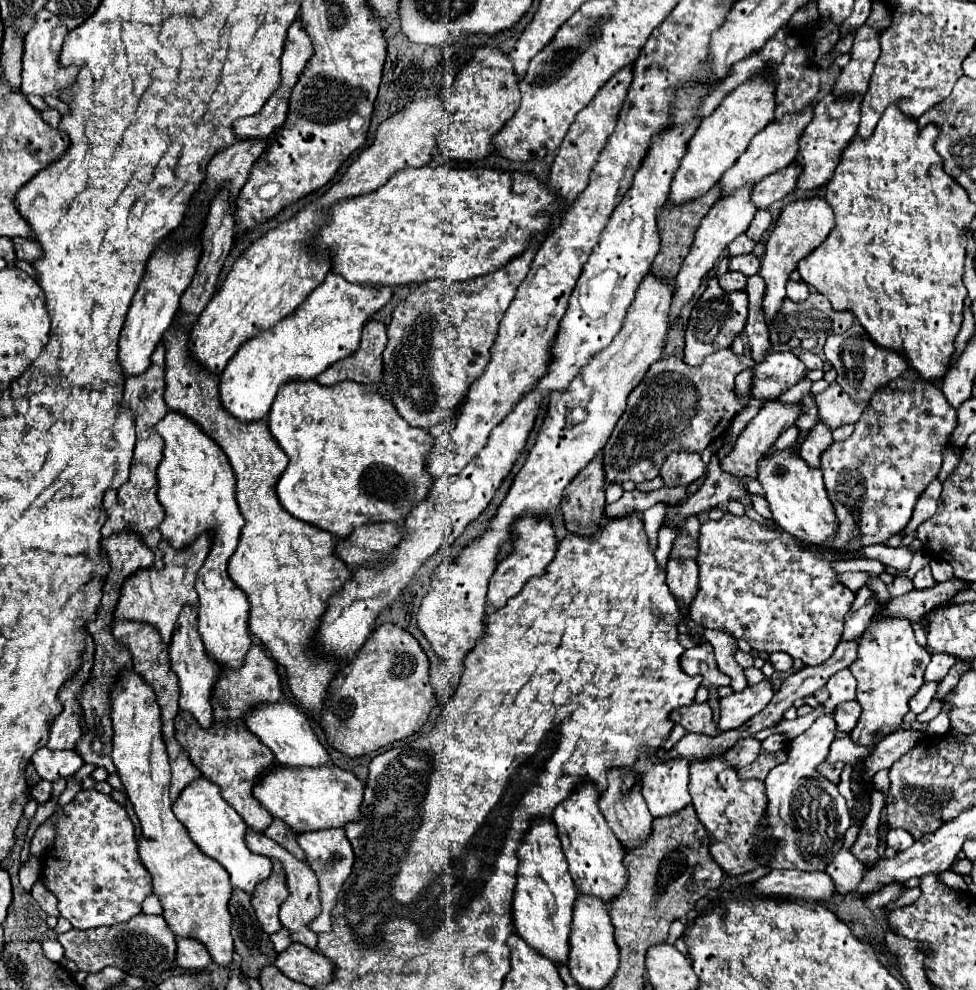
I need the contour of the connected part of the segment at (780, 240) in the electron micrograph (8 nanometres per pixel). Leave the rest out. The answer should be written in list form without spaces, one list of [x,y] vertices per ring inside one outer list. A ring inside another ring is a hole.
[[[822,197],[800,199],[782,209],[780,219],[776,221],[766,241],[766,253],[760,265],[760,277],[766,281],[766,293],[762,299],[762,313],[766,323],[772,323],[774,315],[778,313],[778,307],[782,307],[782,301],[786,297],[786,281],[790,279],[790,273],[796,269],[798,261],[810,255],[828,237],[832,227],[834,227],[832,207]]]

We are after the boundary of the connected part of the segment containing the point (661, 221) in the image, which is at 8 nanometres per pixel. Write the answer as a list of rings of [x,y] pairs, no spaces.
[[[716,185],[714,189],[710,189],[710,193],[706,193],[704,197],[700,197],[696,201],[690,201],[684,205],[668,205],[660,211],[660,215],[658,215],[660,251],[658,251],[658,255],[650,267],[652,275],[656,275],[658,279],[672,279],[680,271],[680,265],[682,265],[682,261],[688,255],[688,249],[692,245],[694,231],[698,229],[698,223],[704,219],[704,215],[710,211],[710,207],[718,201],[718,195],[720,195],[720,189]]]

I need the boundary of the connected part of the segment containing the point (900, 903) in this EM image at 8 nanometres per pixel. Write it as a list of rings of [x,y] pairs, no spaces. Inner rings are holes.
[[[914,887],[907,889],[900,899],[896,900],[894,903],[887,905],[888,910],[893,910],[895,908],[900,908],[906,905],[914,903],[921,895],[921,890],[919,887]],[[897,906],[897,907],[894,907]]]

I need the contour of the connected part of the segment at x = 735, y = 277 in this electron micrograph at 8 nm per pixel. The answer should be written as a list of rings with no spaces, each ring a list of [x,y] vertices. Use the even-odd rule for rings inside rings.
[[[726,271],[724,275],[718,277],[720,287],[724,291],[736,291],[736,289],[744,289],[746,287],[746,275],[738,273],[738,271]]]

